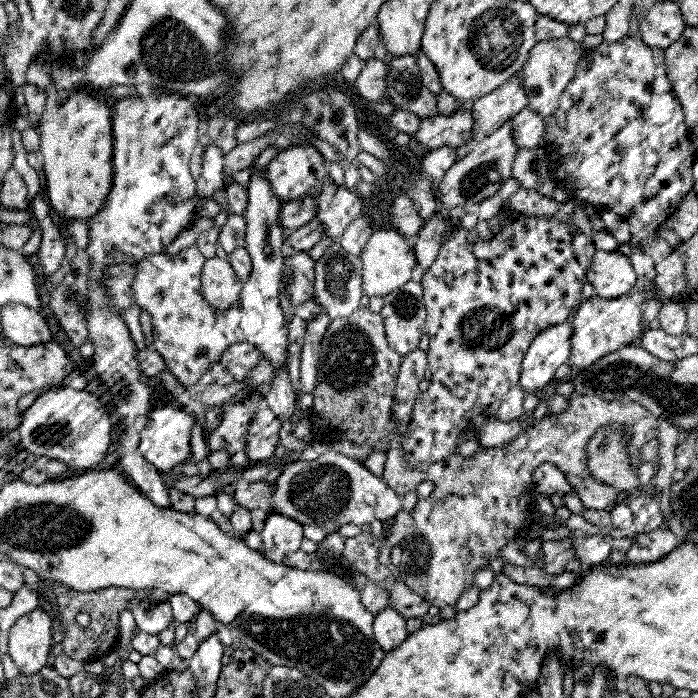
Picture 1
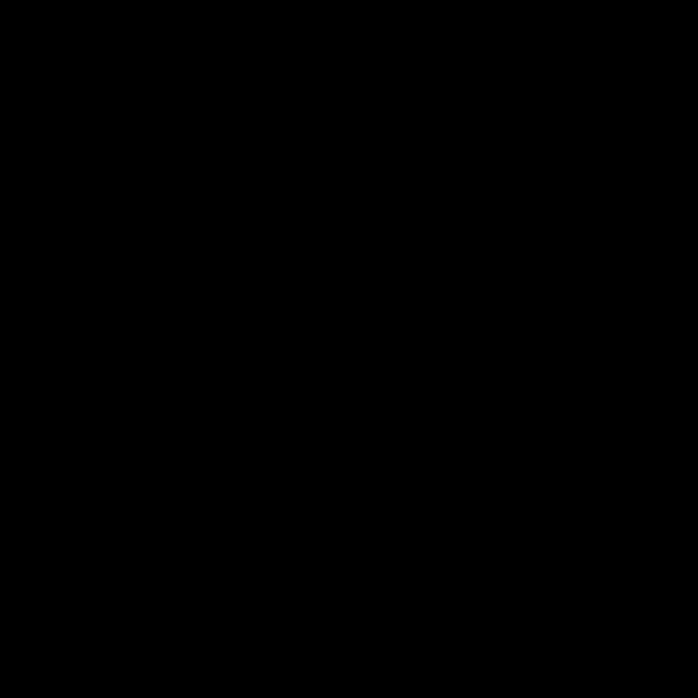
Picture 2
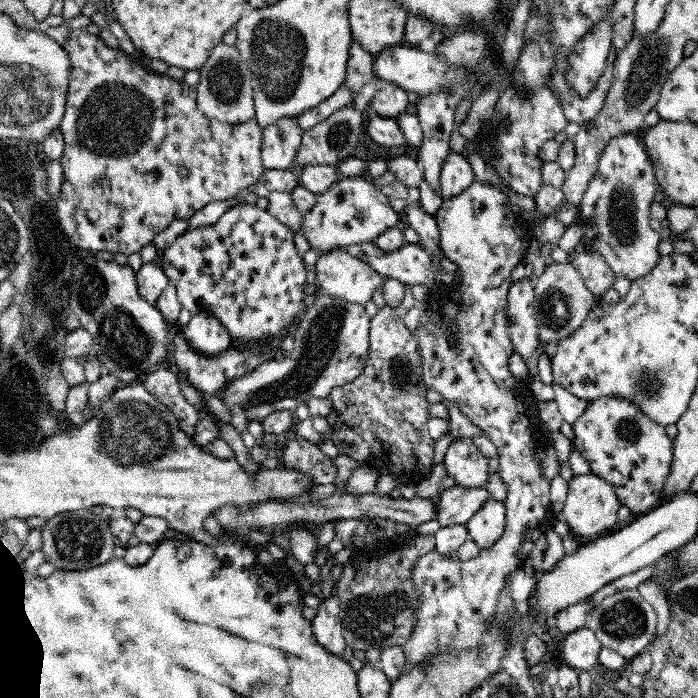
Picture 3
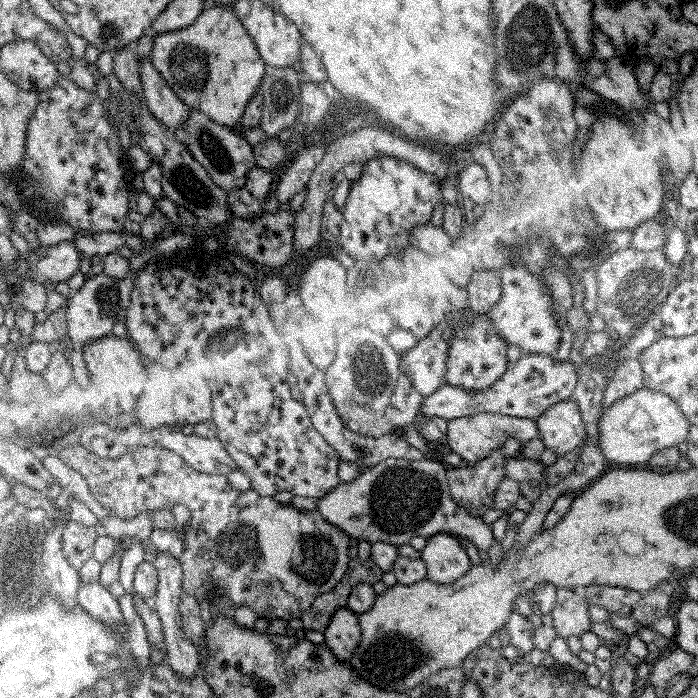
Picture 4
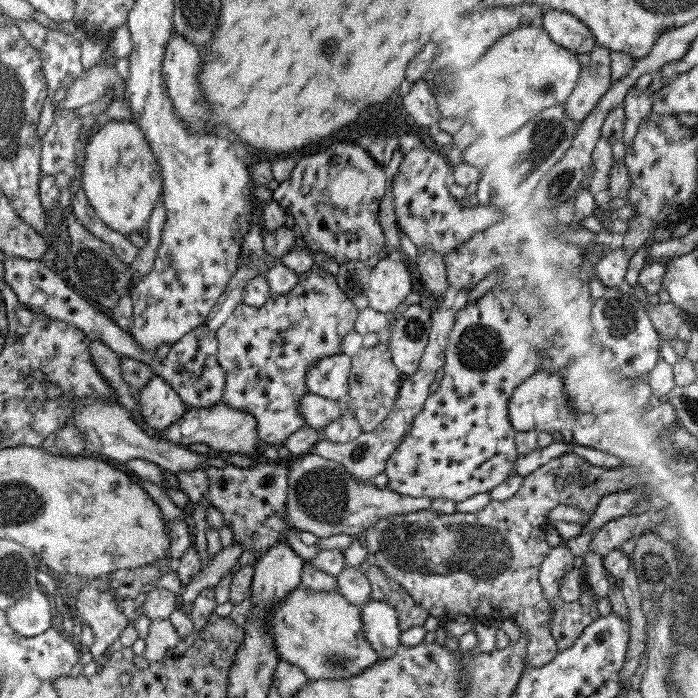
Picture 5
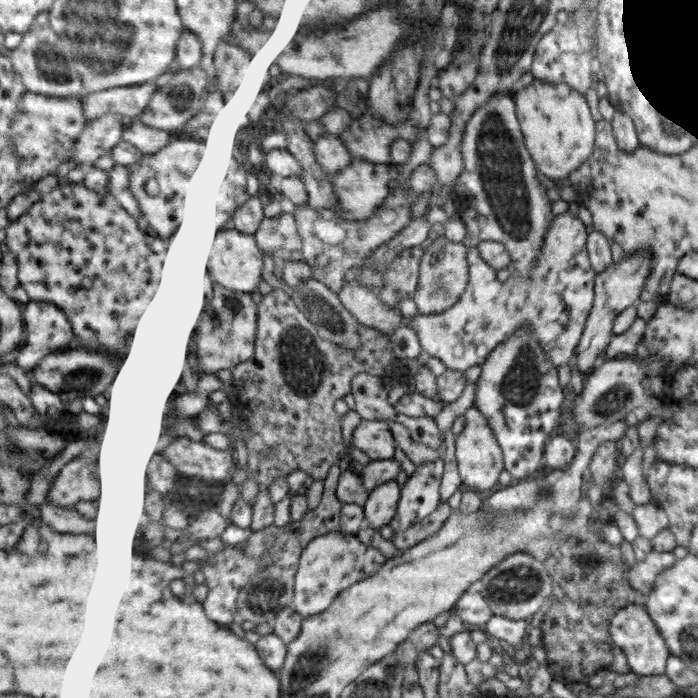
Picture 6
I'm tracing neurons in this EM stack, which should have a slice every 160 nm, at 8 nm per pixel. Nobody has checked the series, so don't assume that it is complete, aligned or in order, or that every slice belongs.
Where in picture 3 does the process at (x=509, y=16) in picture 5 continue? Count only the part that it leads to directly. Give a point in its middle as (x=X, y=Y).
(x=377, y=22)

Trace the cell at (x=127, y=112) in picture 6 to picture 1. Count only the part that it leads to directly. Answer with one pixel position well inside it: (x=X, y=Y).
(x=529, y=128)

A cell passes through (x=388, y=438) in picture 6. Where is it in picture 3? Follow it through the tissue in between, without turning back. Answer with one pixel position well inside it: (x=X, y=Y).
(x=464, y=464)

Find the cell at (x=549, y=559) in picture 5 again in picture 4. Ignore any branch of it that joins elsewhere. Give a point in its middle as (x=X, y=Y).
(x=182, y=657)

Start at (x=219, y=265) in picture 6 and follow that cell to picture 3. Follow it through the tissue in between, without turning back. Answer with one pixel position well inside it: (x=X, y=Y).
(x=336, y=274)

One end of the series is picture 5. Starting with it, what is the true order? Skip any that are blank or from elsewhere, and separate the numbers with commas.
5, 4, 1, 6, 3

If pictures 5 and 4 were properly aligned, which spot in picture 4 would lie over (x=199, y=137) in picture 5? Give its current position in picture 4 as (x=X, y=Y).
(x=531, y=151)

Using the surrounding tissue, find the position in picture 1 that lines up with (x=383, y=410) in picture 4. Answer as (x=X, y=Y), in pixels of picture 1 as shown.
(x=334, y=400)

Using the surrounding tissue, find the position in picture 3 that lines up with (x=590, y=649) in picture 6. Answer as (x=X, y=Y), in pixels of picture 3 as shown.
(x=690, y=686)

